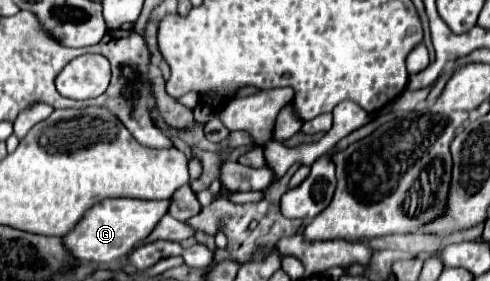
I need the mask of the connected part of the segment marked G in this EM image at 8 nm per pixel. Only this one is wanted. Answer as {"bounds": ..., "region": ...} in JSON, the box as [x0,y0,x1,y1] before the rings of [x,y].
{"bounds":[63,197,169,265],"region":[[[129,197],[103,199],[85,211],[83,219],[79,219],[69,235],[63,237],[63,245],[77,261],[93,261],[103,265],[121,259],[153,231],[155,223],[167,213],[167,203],[169,201],[141,201]]]}

